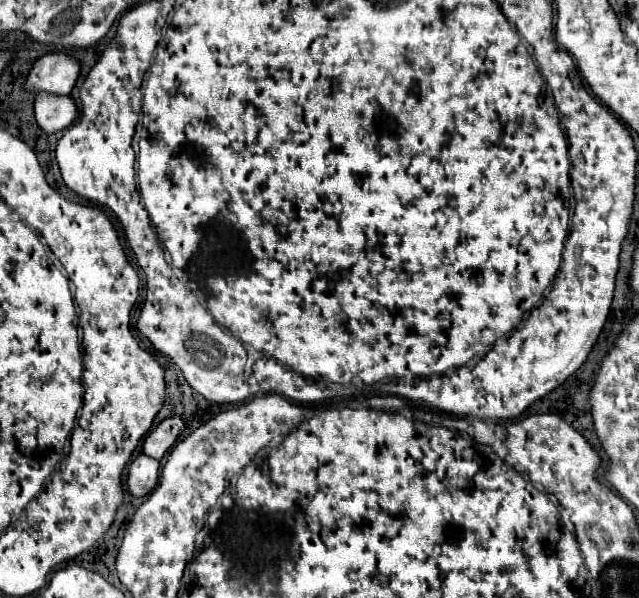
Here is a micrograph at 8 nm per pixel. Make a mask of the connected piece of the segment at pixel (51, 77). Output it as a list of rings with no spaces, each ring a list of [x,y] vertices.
[[[46,53],[28,71],[24,91],[68,95],[76,83],[78,73],[80,65],[74,57],[66,53]]]

